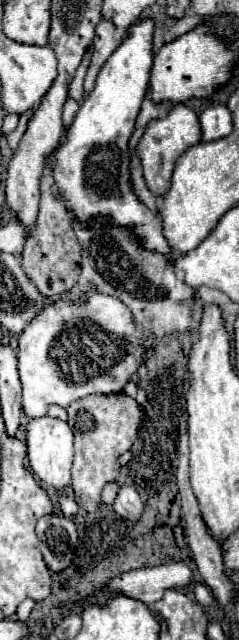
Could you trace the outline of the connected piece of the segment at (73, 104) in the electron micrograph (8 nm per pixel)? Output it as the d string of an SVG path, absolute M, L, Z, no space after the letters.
M67 97L63 106L62 121L64 130L66 130L72 123L78 109L79 103L71 98Z

